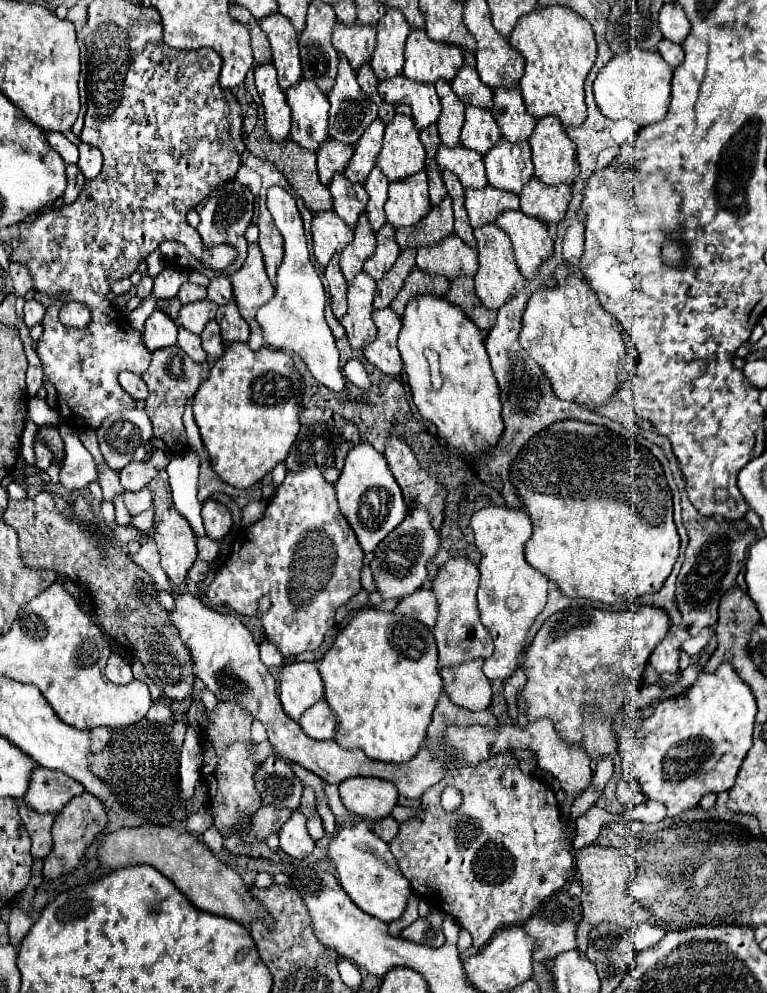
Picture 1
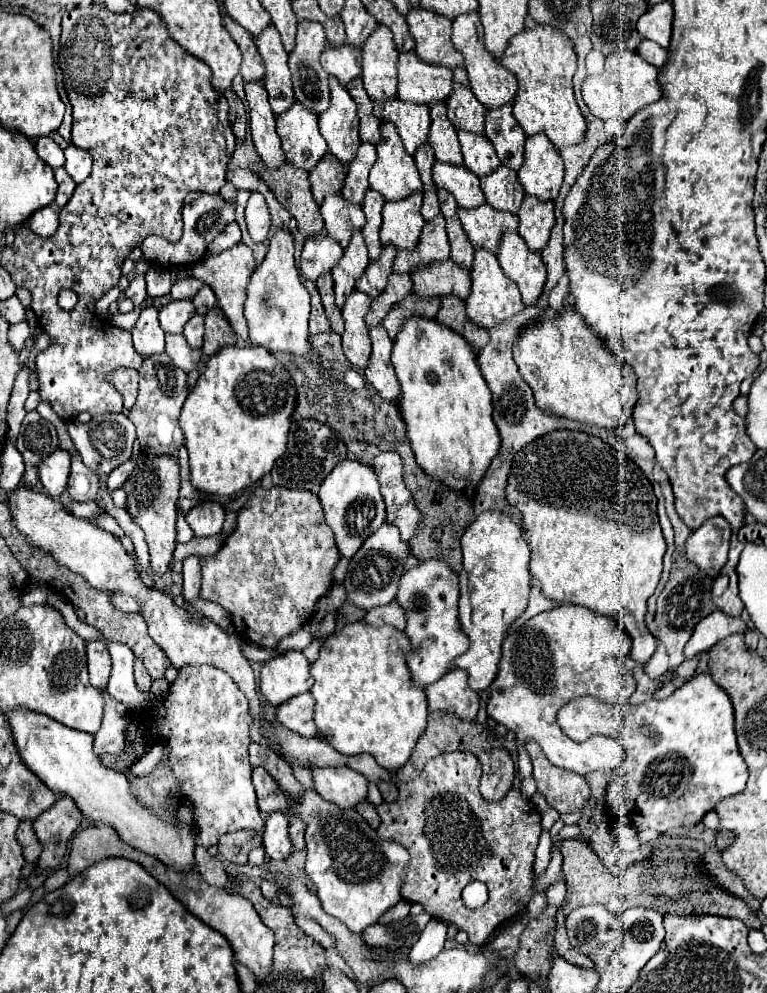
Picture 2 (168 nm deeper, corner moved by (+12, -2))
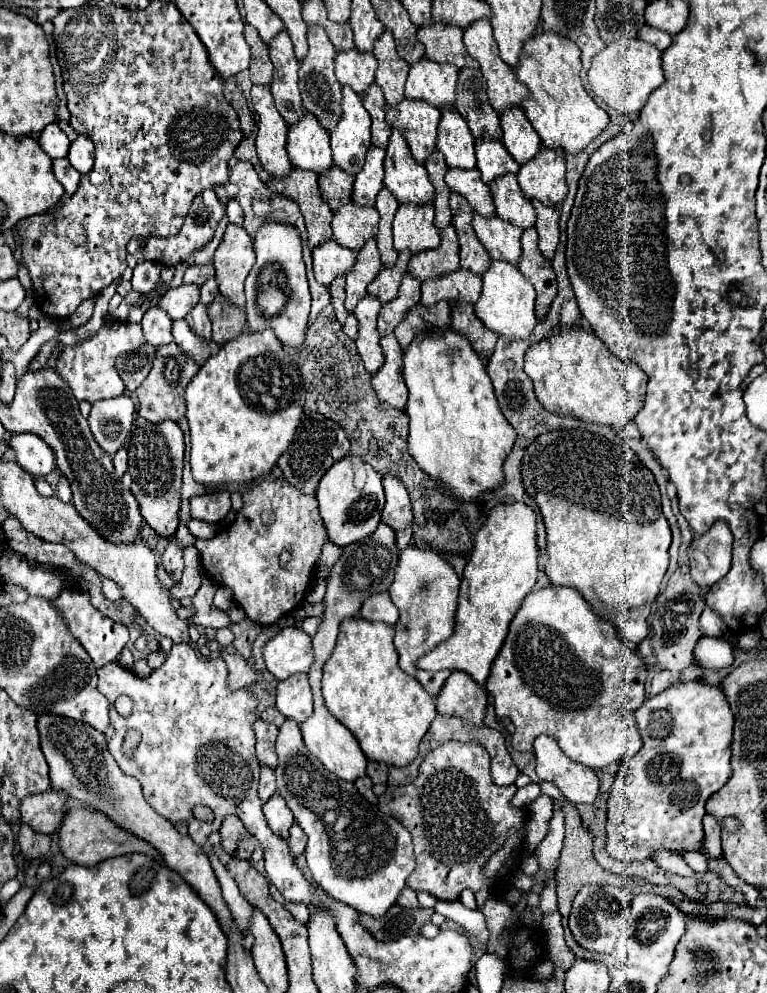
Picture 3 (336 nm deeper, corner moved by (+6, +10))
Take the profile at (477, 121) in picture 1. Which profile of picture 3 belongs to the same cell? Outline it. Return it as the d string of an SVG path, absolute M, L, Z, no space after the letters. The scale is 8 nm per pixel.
M485 139L477 141L475 153L477 153L477 169L481 171L481 179L487 185L491 185L495 179L507 173L519 171L519 163L511 159L509 151L503 147L501 141L485 141Z

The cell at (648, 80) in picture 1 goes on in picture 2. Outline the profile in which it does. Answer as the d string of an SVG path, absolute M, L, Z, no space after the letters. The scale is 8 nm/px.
M615 51L605 59L605 69L601 73L585 77L581 95L585 105L597 119L617 119L621 123L627 123L639 109L661 99L657 73L659 71L653 65L645 63L645 59L641 59L641 55L637 55L635 51Z

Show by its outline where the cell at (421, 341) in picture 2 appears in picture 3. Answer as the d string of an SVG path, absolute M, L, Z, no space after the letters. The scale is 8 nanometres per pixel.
M441 331L441 335L427 335L427 337L421 339L421 343L419 343L419 339L415 339L415 341L411 343L409 351L405 353L403 363L405 363L405 367L403 367L403 377L405 377L407 389L409 389L409 401L407 401L405 413L407 413L409 419L411 419L411 421L409 421L409 439L407 439L407 443L409 443L409 453L411 453L411 457L417 461L417 465L419 465L433 481L443 483L443 485L449 489L451 495L455 495L455 497L459 497L459 499L465 499L465 501L475 501L475 499L477 499L479 495L483 495L485 491L493 491L493 489L501 487L501 483L503 483L503 479L505 479L505 477L503 477L503 461L505 461L505 457L511 453L513 443L515 443L515 439L517 439L517 433L515 433L515 429L511 427L511 423L501 415L501 409L499 409L499 403L497 403L497 399L495 399L493 385L491 385L491 381L489 381L489 375L487 375L487 371L485 371L485 365L483 365L483 361L471 351L471 345L467 343L467 339L463 339L461 335L455 335L453 331Z

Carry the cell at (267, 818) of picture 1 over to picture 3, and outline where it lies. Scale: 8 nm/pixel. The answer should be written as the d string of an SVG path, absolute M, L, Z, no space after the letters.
M235 815L225 817L219 833L221 833L223 849L233 857L249 859L251 853L259 847L259 841L243 827L239 817L235 817Z

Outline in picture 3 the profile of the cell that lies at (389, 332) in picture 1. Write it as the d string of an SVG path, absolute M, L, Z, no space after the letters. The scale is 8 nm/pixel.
M393 335L383 337L381 347L385 353L385 365L371 377L371 385L381 403L403 411L407 405L407 387L403 381L403 349Z

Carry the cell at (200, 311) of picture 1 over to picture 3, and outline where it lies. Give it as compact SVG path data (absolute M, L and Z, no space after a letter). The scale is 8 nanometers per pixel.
M179 285L177 289L169 289L161 301L157 303L161 309L167 311L167 315L177 321L185 319L185 315L199 303L199 287L197 285Z

